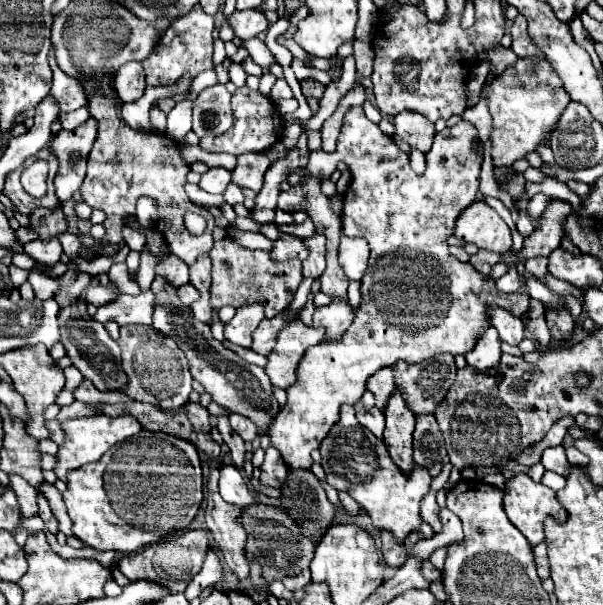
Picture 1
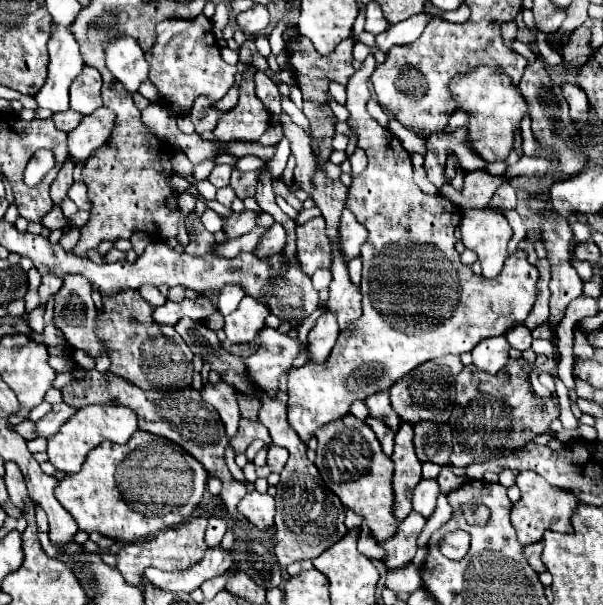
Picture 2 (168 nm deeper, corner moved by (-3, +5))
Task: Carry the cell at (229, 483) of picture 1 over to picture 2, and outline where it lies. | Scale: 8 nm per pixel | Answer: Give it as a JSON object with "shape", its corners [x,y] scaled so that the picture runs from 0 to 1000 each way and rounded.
{"shape":[[[410,815],[406,825],[393,835],[393,845],[430,878],[453,871],[456,855],[456,825],[443,815]]]}

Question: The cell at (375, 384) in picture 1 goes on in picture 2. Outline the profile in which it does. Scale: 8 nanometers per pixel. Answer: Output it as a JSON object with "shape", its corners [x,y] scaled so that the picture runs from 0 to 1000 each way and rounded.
{"shape":[[[632,646],[625,653],[615,653],[605,660],[605,669],[612,676],[612,689],[622,689],[622,693],[632,693],[652,716],[658,716],[665,696],[658,689],[658,683],[652,679],[648,666],[645,666],[645,650],[642,646]]]}

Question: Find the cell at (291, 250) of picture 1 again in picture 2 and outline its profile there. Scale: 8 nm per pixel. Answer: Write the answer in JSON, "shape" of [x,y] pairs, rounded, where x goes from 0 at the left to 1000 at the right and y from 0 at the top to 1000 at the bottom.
{"shape":[[[456,369],[453,375],[446,375],[436,392],[430,395],[426,408],[423,408],[423,421],[426,425],[446,425],[446,421],[456,421],[456,418],[466,418],[469,415],[469,405],[473,405],[473,379]]]}

